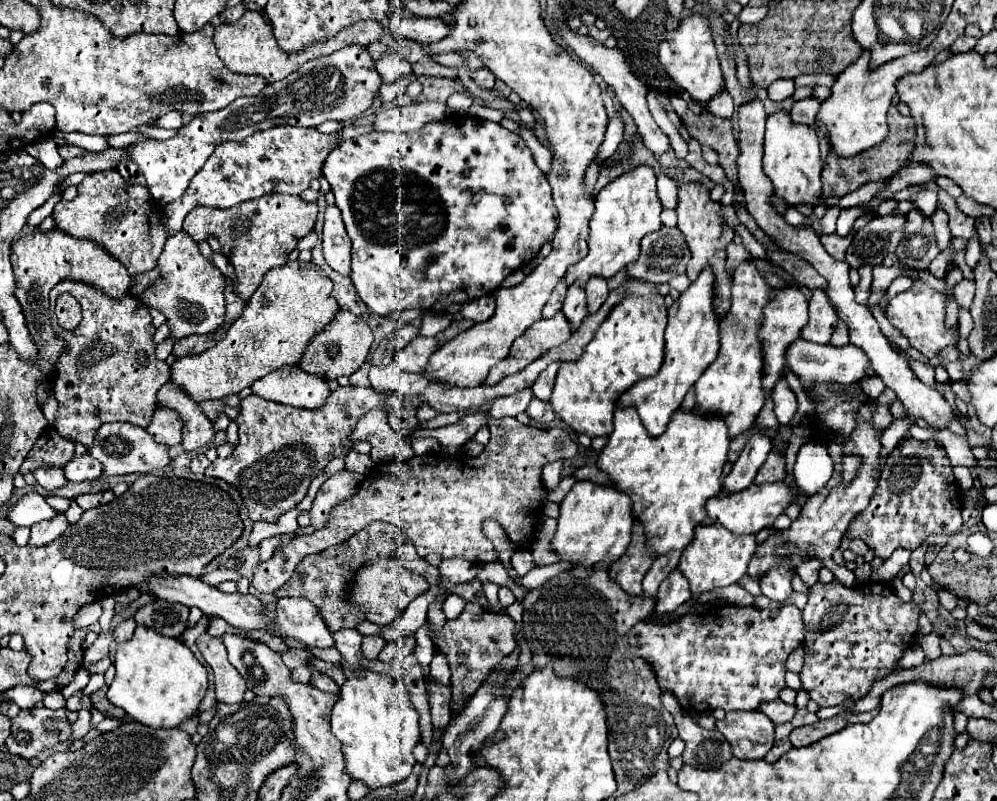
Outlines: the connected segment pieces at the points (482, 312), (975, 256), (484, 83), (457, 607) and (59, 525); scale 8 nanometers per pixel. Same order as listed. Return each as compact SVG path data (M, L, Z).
M488 294L488 296L484 296L484 298L476 298L476 300L472 300L472 302L462 304L460 314L462 314L464 318L474 320L474 322L486 322L486 320L494 314L494 308L496 308L494 294Z
M972 238L966 246L966 264L970 266L970 270L974 270L978 262L980 262L980 240Z
M482 68L478 72L472 72L472 80L482 88L494 88L494 74L488 72L486 68Z
M448 594L446 602L444 602L444 614L446 614L446 618L448 618L448 620L456 618L458 614L462 614L464 606L466 606L466 600L464 600L464 598L460 598L460 596L456 596L456 594Z
M58 514L56 518L52 518L48 522L38 522L30 528L28 546L46 546L52 540L56 540L66 528L68 528L68 522L66 522L64 514Z

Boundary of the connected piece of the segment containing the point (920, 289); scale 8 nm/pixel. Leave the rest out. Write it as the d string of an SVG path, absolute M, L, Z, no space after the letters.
M914 282L914 286L908 292L900 292L890 300L886 308L886 318L896 330L902 332L902 336L908 338L912 348L916 348L926 356L938 354L956 338L956 332L952 328L950 330L944 328L944 318L946 318L944 300L946 300L944 294L940 294L938 290L926 286L924 282Z

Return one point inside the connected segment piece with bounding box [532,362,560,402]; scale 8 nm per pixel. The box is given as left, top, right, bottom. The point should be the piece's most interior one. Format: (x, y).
(542, 388)

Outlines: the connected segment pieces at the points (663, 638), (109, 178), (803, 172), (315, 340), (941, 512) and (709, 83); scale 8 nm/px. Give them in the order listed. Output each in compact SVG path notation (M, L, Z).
M724 606L724 612L710 610L704 614L686 614L672 624L638 622L628 632L628 644L634 656L644 658L656 674L658 686L670 690L686 712L712 712L722 708L724 712L734 710L756 710L760 702L776 700L784 688L784 662L792 650L804 642L802 610L796 606L780 606L778 610L758 610L754 606Z
M118 170L88 174L78 184L74 200L60 200L52 212L54 226L72 238L92 240L102 246L110 256L122 262L134 280L138 274L152 270L166 244L166 230L162 228L162 206L152 202L142 186L130 186Z
M776 112L766 120L766 140L764 140L764 172L774 184L774 194L782 198L788 206L818 206L820 204L820 148L818 136L810 126L796 126L788 118L788 112Z
M338 310L338 314L332 318L332 322L326 324L316 336L310 338L298 364L304 372L316 374L326 380L334 380L338 376L350 376L364 364L368 350L372 346L372 340L374 340L372 330L368 328L368 324L362 318L354 316L348 310Z
M904 438L888 456L868 508L852 520L844 536L850 540L864 540L868 548L884 560L898 548L916 550L928 536L954 534L962 526L960 494L944 448L932 440L920 442Z
M700 14L682 20L676 32L668 34L668 38L660 44L660 62L670 74L670 78L678 86L682 86L692 96L692 100L700 104L708 104L714 96L718 96L724 90L724 74L716 58L712 30L708 26L708 20Z

